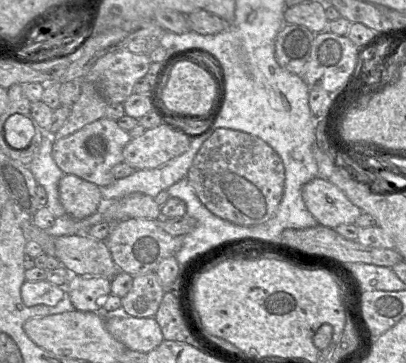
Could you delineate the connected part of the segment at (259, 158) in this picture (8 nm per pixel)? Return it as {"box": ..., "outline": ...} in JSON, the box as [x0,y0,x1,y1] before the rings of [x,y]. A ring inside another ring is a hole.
{"box":[187,128,285,226],"outline":[[[218,128],[197,152],[187,179],[213,214],[237,225],[254,226],[276,214],[284,192],[285,167],[277,152],[261,138]]]}

